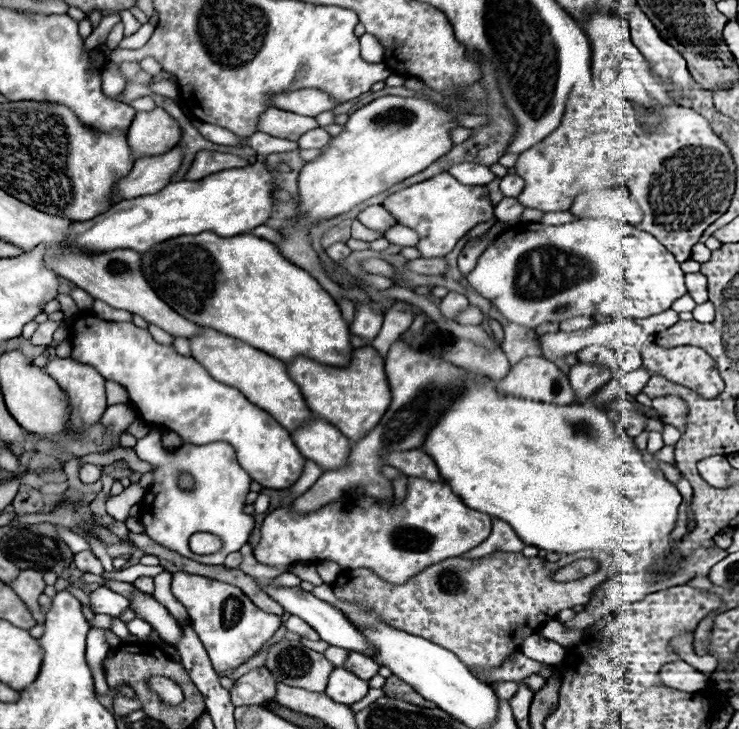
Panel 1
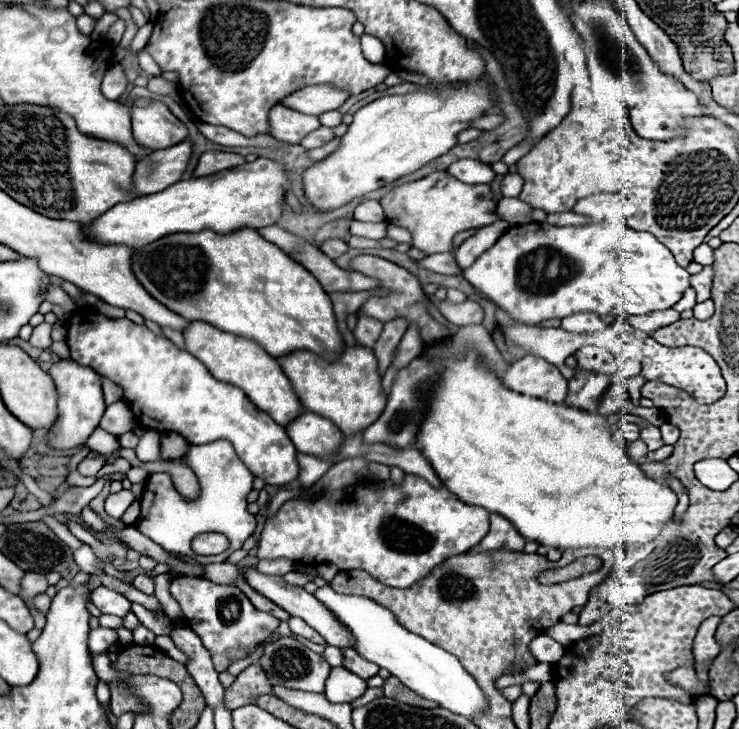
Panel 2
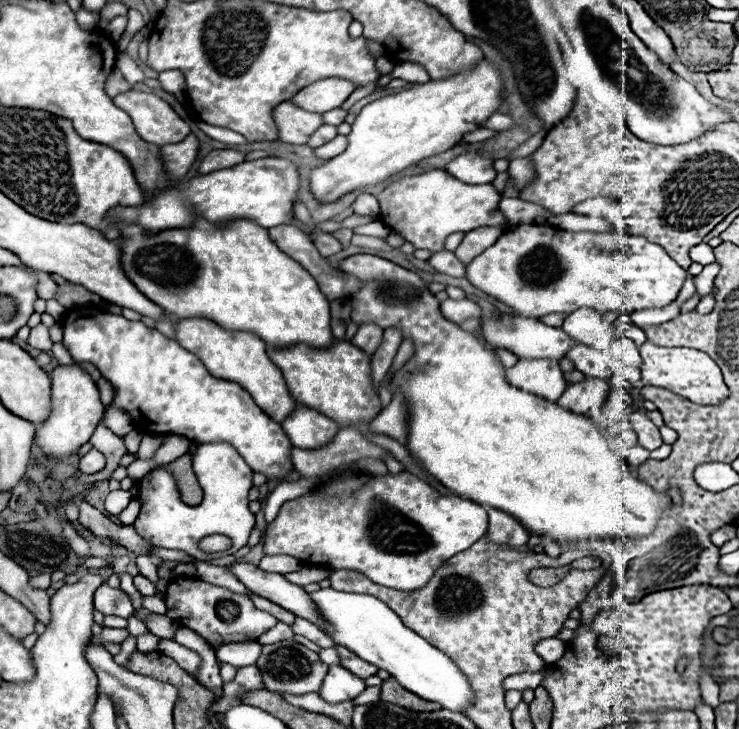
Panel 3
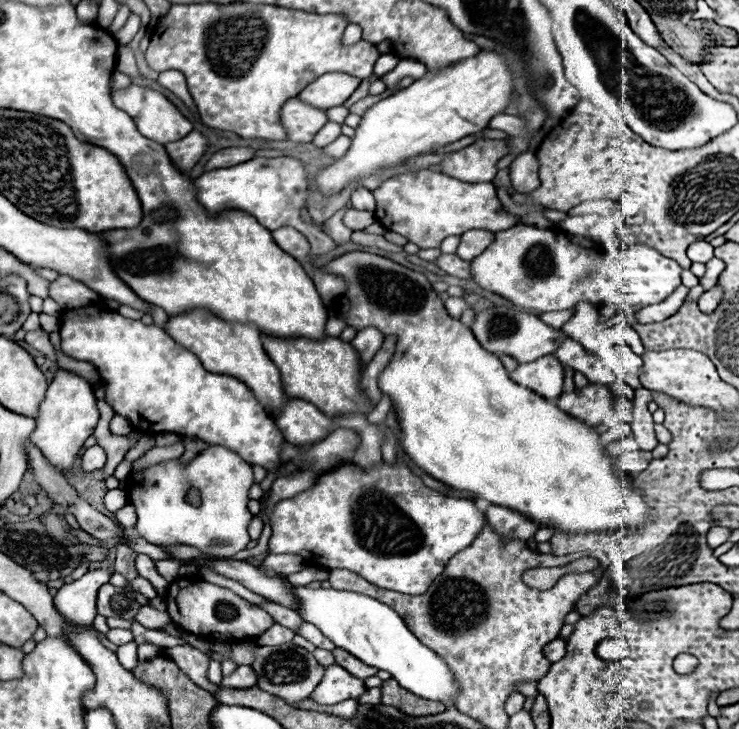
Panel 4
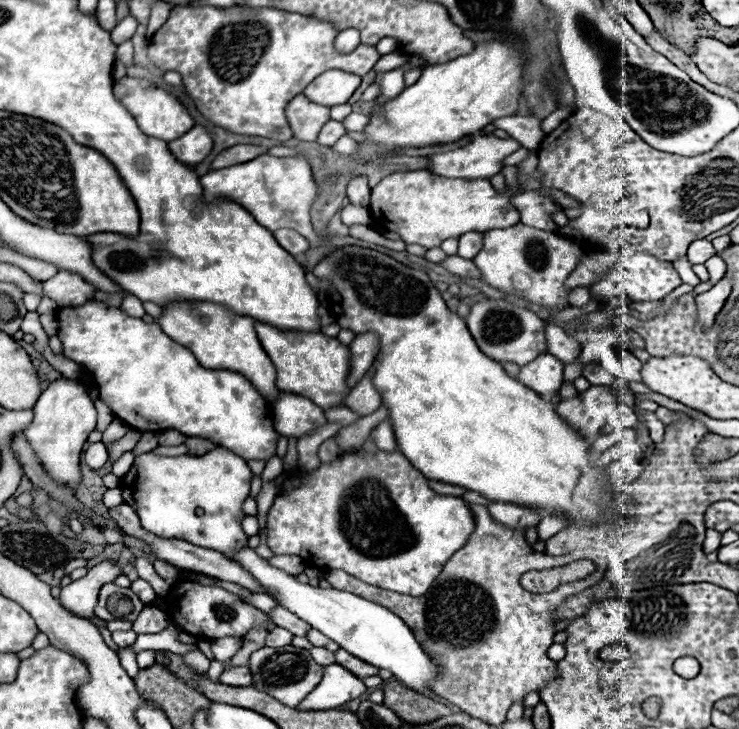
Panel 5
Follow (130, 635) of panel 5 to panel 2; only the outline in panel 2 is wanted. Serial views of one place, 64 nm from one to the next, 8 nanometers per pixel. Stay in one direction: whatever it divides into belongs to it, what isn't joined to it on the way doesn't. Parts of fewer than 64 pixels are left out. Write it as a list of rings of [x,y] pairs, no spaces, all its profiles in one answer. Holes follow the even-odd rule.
[[[96,628],[90,632],[90,642],[88,642],[88,648],[92,654],[98,654],[98,652],[106,652],[110,644],[116,644],[118,642],[118,632],[112,630],[112,628]]]

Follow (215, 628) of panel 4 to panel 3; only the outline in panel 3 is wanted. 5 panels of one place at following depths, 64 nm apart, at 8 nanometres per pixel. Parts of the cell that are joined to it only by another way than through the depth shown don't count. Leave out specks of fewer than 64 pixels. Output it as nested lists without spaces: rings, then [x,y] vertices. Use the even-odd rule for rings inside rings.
[[[194,578],[172,580],[166,590],[166,604],[170,618],[178,620],[184,628],[190,628],[196,634],[200,634],[214,648],[234,642],[254,642],[266,630],[278,624],[278,620],[272,614],[258,610],[250,598]]]

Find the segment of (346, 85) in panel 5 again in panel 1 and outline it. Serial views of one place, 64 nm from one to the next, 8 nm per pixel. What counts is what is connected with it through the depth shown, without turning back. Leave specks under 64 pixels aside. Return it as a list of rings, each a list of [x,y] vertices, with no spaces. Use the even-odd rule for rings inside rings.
[[[304,88],[304,90],[294,90],[294,92],[284,92],[280,96],[274,96],[272,106],[302,116],[318,116],[322,112],[334,110],[338,102],[330,94],[318,88]]]

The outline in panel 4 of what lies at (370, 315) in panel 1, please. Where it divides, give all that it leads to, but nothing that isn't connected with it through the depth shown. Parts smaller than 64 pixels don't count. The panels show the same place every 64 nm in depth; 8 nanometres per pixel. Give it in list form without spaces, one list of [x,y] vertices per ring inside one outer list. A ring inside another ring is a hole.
[[[364,328],[356,334],[356,338],[350,344],[356,348],[356,352],[360,356],[360,366],[364,366],[364,368],[368,366],[368,362],[382,348],[382,342],[384,342],[384,336],[376,328]]]

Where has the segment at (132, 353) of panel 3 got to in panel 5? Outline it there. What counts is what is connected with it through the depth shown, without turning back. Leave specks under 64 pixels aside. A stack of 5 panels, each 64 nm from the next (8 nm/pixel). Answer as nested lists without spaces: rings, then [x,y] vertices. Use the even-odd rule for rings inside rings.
[[[88,300],[80,306],[62,306],[58,308],[56,312],[56,318],[58,318],[58,338],[62,342],[62,350],[64,350],[64,356],[76,364],[82,364],[86,370],[90,370],[90,374],[96,378],[96,384],[98,384],[98,392],[100,392],[100,400],[104,404],[108,404],[108,408],[118,416],[122,418],[128,426],[140,430],[140,432],[146,432],[146,430],[166,430],[166,428],[174,428],[174,430],[180,430],[182,434],[186,436],[202,436],[202,438],[210,438],[212,442],[232,450],[234,454],[242,456],[244,460],[268,460],[276,454],[276,438],[278,438],[278,432],[272,428],[272,418],[270,418],[270,406],[268,402],[262,398],[262,394],[252,386],[252,382],[248,382],[248,378],[244,378],[242,374],[238,372],[232,372],[232,370],[208,370],[204,366],[200,366],[200,362],[194,358],[194,354],[180,346],[178,342],[170,340],[158,324],[146,324],[142,322],[140,318],[132,318],[128,316],[122,308],[114,308],[114,306],[108,306],[106,302],[100,302],[100,300]]]

